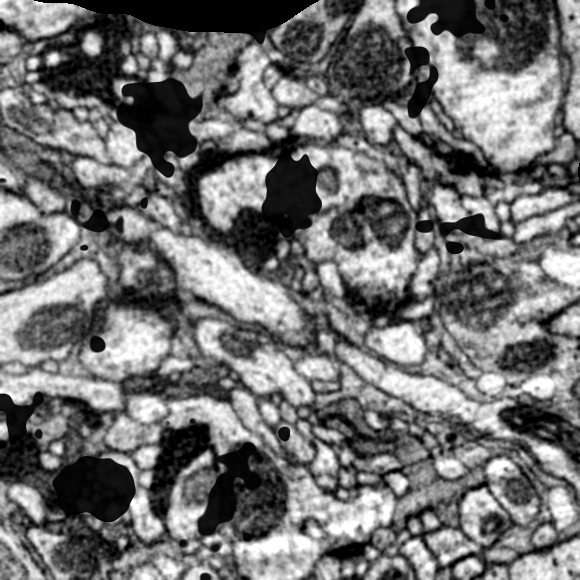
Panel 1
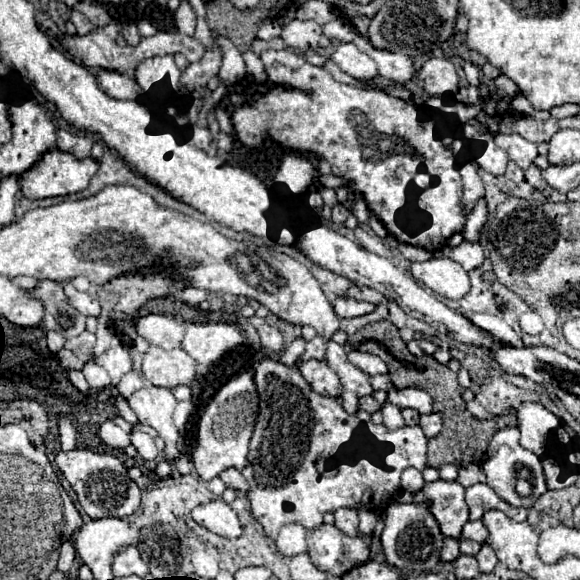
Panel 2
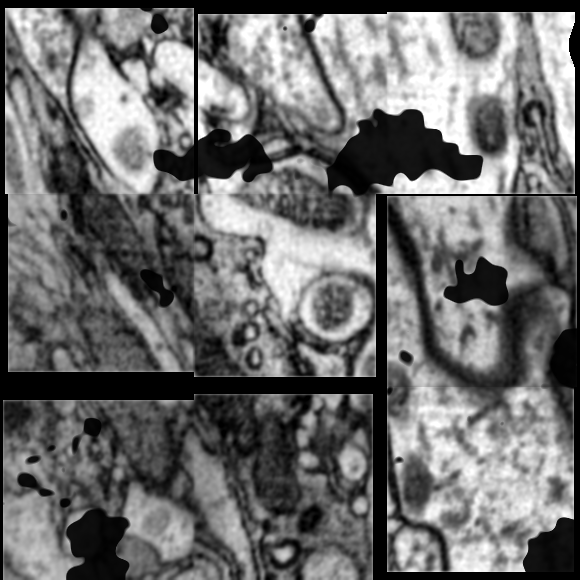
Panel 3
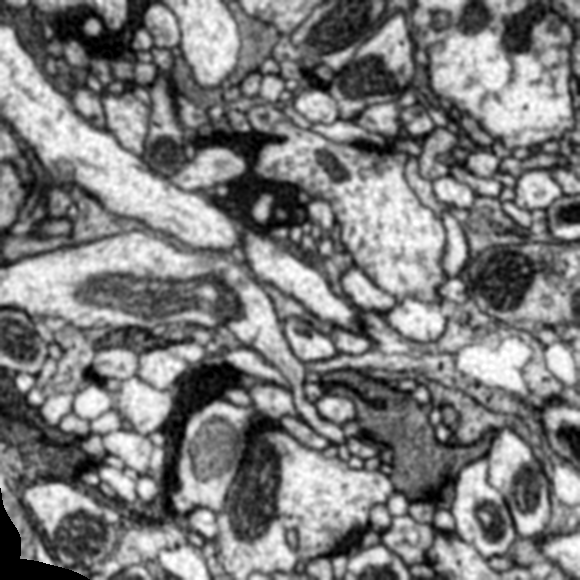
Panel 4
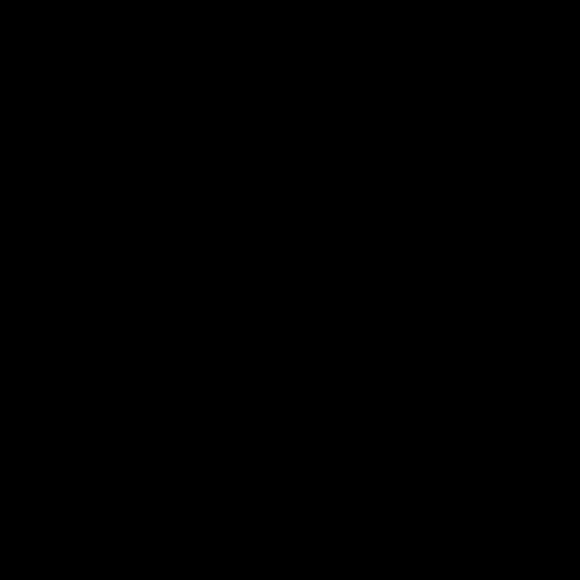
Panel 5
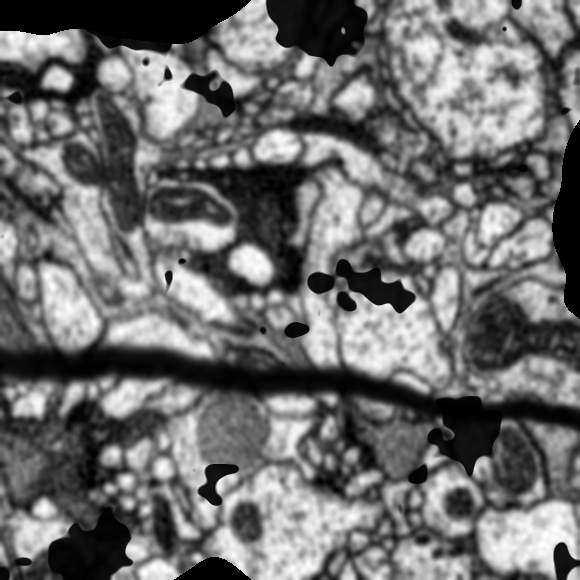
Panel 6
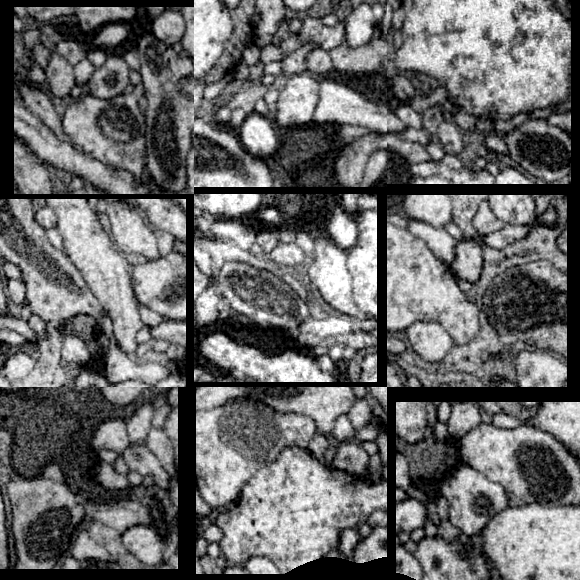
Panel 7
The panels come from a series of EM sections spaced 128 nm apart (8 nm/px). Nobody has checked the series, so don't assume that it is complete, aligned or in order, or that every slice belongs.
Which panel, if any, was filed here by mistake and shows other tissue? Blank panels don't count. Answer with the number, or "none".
3

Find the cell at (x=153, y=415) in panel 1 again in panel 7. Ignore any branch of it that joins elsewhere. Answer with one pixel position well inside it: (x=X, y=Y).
(x=76, y=352)

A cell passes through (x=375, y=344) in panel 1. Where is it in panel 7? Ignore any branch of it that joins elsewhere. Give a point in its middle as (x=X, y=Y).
(x=430, y=341)

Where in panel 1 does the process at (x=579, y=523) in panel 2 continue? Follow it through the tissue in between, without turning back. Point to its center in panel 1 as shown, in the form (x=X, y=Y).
(x=545, y=537)

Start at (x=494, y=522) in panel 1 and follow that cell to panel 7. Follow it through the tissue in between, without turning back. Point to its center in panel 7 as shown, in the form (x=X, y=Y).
(x=474, y=501)

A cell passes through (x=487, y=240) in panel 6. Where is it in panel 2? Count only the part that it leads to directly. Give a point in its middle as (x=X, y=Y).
(x=567, y=146)

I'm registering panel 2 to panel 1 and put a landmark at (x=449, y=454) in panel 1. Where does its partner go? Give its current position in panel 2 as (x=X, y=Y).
(x=482, y=398)

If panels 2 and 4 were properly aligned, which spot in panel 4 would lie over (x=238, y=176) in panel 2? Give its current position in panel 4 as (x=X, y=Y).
(x=219, y=210)

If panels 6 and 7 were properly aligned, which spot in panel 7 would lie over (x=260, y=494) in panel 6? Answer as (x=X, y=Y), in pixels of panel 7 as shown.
(x=271, y=479)

